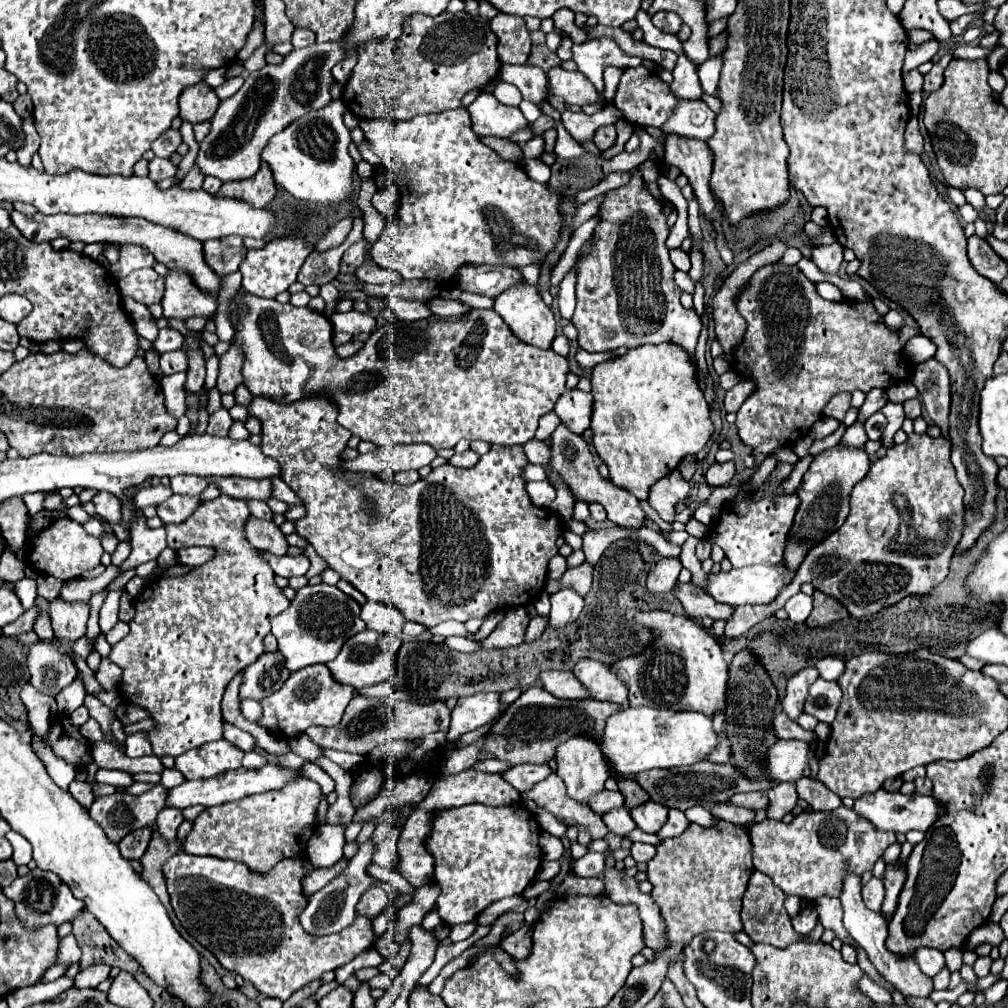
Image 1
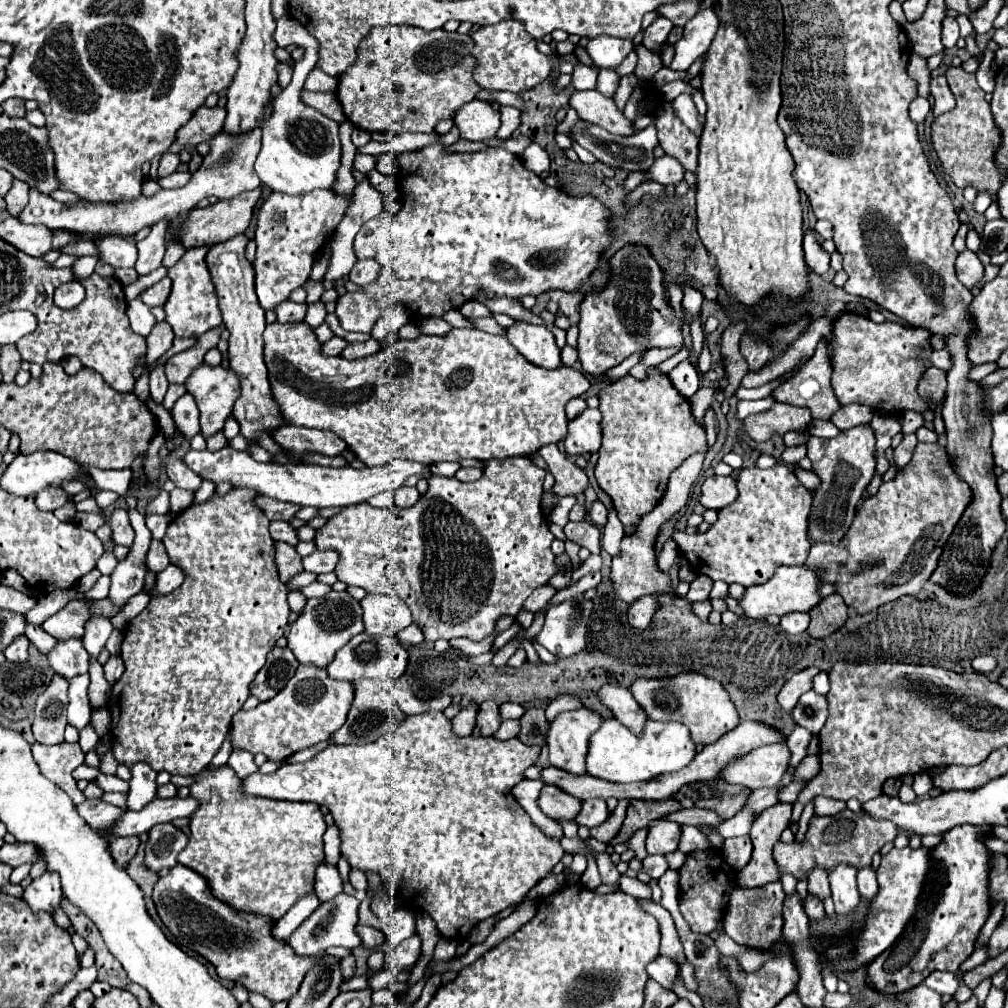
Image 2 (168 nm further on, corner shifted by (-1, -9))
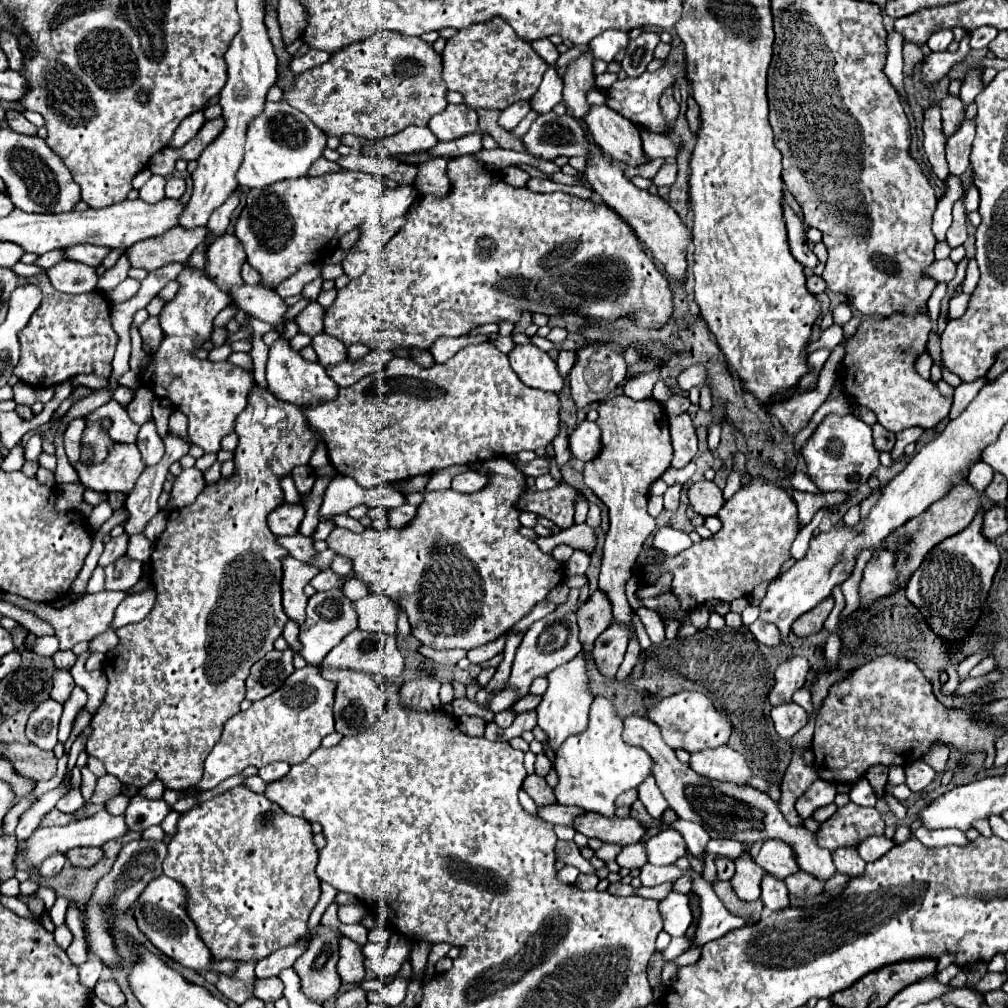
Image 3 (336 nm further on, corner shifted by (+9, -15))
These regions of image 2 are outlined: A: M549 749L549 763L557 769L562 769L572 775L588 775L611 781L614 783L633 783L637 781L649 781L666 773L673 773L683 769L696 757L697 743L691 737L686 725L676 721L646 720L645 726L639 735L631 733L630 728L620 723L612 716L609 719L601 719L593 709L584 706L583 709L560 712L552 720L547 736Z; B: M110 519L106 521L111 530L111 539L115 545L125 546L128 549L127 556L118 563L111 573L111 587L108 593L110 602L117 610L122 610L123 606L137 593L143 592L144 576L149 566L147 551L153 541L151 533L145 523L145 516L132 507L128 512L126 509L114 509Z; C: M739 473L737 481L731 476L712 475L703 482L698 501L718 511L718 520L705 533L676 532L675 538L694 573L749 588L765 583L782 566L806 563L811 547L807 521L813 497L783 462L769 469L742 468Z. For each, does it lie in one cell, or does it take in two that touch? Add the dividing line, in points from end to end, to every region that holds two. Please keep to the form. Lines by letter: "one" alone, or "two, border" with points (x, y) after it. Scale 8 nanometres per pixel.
A: two, border (603, 720), (589, 737), (585, 756), (585, 769), (588, 774)
B: two, border (128, 512), (129, 523), (134, 532), (133, 541), (128, 548)
C: two, border (736, 481), (737, 497), (717, 510)

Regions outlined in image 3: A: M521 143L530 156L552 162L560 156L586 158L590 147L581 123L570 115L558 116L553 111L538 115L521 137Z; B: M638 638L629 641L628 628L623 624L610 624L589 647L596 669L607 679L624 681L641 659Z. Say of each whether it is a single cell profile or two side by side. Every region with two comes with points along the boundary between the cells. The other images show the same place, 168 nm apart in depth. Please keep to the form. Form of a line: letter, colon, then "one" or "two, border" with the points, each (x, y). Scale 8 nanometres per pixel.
A: one
B: two, border (629, 641), (622, 659), (614, 677)

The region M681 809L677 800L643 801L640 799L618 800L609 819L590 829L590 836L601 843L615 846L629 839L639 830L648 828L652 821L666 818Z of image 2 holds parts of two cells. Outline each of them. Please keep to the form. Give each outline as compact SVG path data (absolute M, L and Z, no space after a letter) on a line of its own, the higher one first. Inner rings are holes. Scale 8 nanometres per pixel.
M673 798L661 801L630 799L620 832L606 845L615 846L629 841L639 829L648 828L652 821L666 818L667 815L679 809L681 809L681 804L677 800L673 800Z
M618 800L618 805L616 805L612 813L609 813L609 819L598 825L598 827L590 829L590 836L605 844L612 841L620 832L622 824L624 824L628 804L629 800Z

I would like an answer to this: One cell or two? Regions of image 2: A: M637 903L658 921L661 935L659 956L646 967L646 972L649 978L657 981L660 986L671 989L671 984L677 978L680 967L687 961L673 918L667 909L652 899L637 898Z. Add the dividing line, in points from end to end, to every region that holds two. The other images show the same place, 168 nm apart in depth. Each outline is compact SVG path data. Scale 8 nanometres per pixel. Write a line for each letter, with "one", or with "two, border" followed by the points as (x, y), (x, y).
A: two, border (659, 956), (669, 957), (675, 963), (678, 972)

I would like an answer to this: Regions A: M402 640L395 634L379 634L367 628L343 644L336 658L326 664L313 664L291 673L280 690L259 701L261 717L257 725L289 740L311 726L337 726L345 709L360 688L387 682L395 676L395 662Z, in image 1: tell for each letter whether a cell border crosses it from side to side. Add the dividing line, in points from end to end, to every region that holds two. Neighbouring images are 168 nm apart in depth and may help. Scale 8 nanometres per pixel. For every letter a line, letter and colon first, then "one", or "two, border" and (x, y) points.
A: two, border (326, 664), (330, 674), (335, 679), (341, 683), (348, 684), (356, 691)

